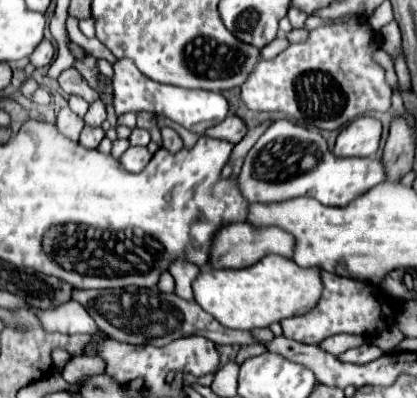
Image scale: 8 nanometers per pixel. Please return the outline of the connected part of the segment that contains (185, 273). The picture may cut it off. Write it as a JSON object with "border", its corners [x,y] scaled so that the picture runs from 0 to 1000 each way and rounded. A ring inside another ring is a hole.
{"border":[[[427,651],[427,661],[412,661],[403,671],[403,681],[412,686],[417,706],[422,706],[422,721],[417,721],[417,736],[436,751],[456,751],[465,756],[465,736],[460,736],[460,711],[465,701],[475,696],[475,681],[480,671],[446,656],[446,651]]]}

